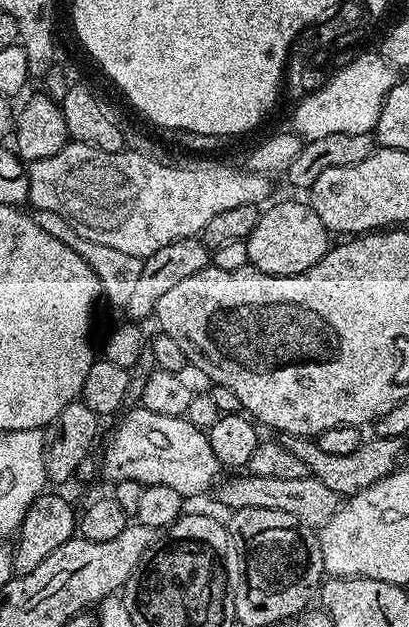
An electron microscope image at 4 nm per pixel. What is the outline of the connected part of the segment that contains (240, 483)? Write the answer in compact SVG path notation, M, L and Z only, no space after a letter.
M230 475L224 481L217 489L219 488L218 501L226 511L265 507L267 511L284 511L284 515L292 515L292 519L296 519L301 525L321 527L333 517L340 504L338 494L328 491L328 487L320 483L320 479L309 475L300 479L260 479L249 475Z

